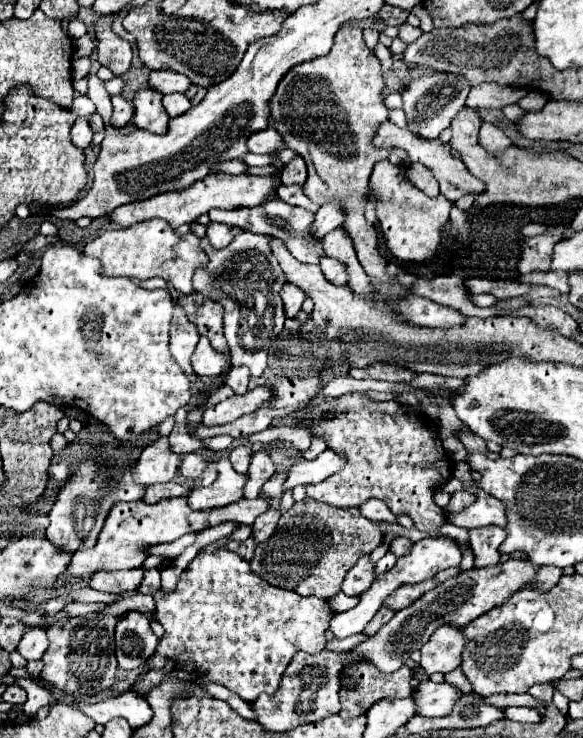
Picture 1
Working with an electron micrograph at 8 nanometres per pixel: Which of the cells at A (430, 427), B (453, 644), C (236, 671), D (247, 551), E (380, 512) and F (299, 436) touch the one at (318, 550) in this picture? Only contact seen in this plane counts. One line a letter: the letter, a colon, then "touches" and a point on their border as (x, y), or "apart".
A: touches (330, 503)
B: apart
C: touches (282, 587)
D: touches (253, 552)
E: touches (363, 514)
F: apart

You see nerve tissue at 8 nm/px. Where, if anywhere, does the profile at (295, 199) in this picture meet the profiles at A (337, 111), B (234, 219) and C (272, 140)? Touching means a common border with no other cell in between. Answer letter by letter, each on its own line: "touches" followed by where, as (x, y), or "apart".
A: touches (309, 196)
B: touches (308, 209)
C: apart

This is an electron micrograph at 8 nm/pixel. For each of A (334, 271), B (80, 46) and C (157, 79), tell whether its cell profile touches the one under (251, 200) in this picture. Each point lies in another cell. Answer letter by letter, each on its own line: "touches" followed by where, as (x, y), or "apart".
A: apart
B: apart
C: apart

